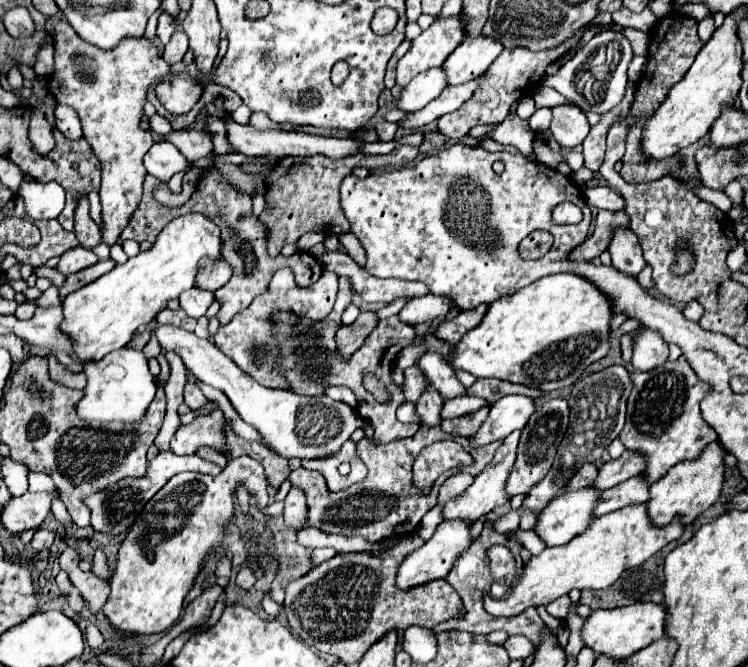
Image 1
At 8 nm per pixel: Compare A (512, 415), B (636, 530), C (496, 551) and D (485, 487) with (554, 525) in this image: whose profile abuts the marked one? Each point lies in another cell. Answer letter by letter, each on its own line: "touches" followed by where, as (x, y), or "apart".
A: apart
B: touches (574, 536)
C: apart
D: apart

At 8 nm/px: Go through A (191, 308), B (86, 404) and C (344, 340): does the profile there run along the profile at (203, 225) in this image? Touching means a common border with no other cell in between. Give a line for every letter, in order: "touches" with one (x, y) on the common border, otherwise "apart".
A: touches (184, 291)
B: touches (105, 355)
C: apart

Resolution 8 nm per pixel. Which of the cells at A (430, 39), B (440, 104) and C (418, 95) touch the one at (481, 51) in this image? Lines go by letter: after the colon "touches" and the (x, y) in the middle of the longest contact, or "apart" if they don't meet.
A: touches (452, 50)
B: touches (464, 82)
C: touches (446, 74)

